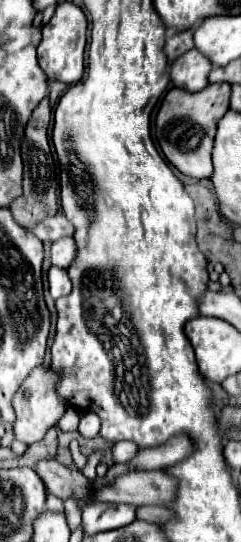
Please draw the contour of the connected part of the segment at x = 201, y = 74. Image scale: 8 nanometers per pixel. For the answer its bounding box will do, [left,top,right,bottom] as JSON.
[170,48,212,92]

